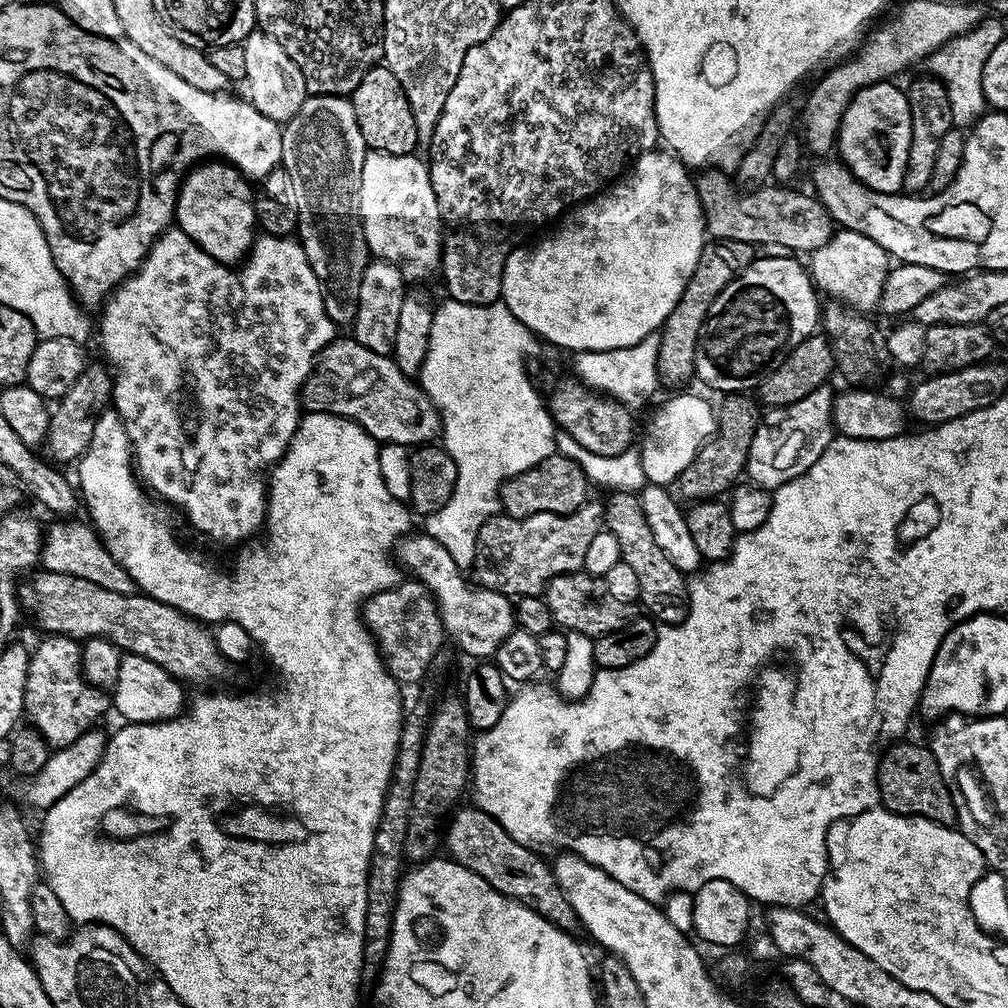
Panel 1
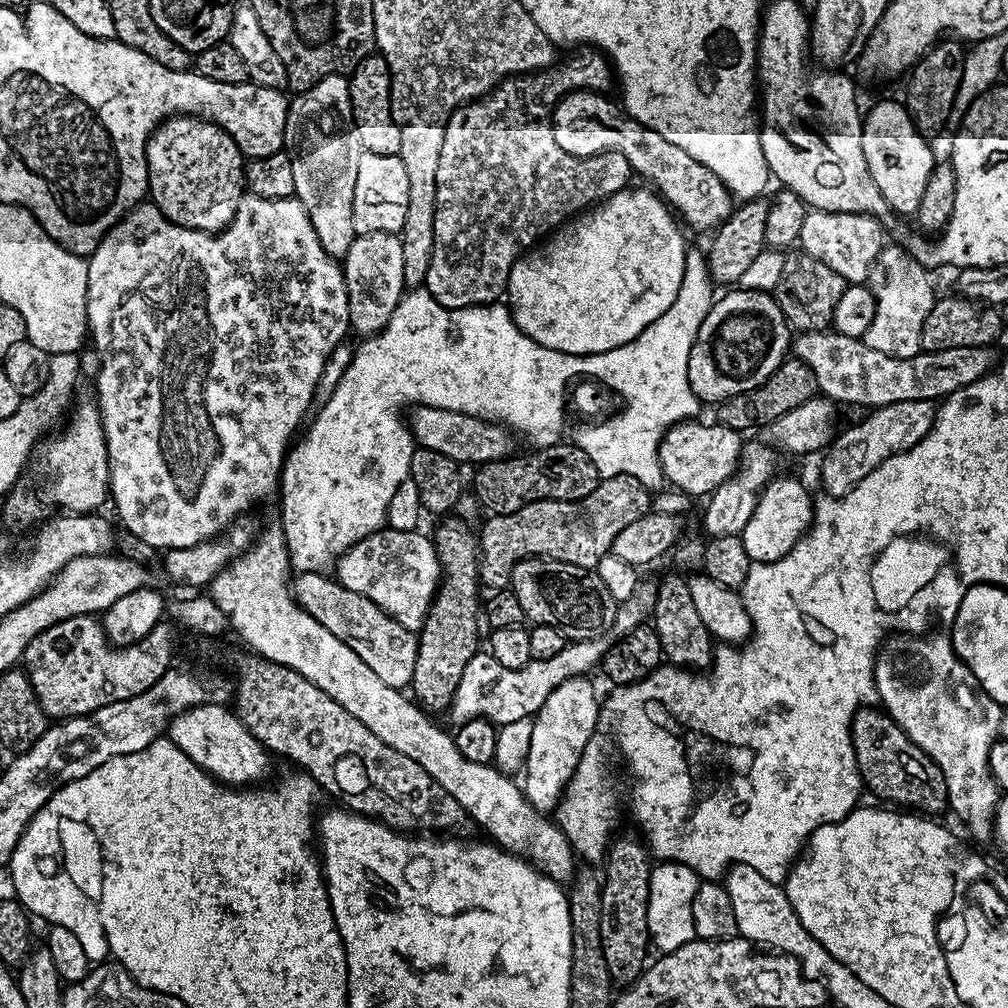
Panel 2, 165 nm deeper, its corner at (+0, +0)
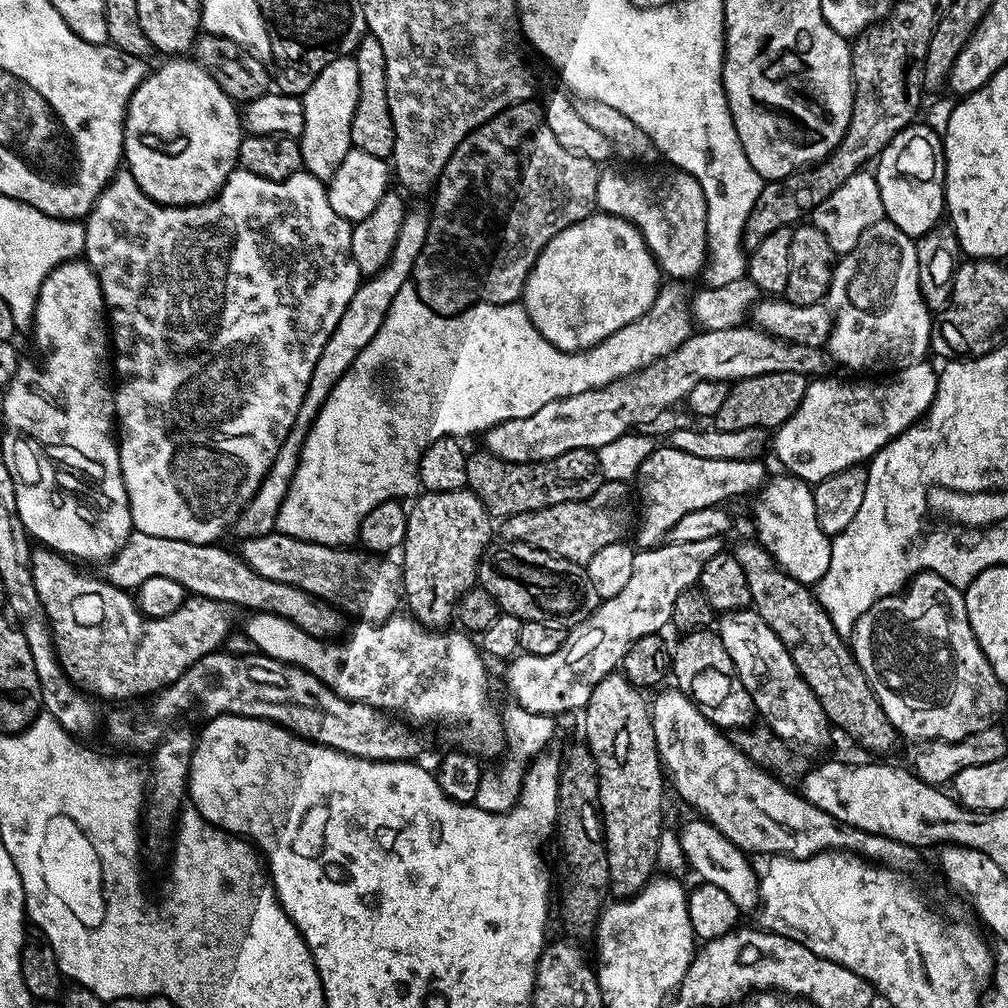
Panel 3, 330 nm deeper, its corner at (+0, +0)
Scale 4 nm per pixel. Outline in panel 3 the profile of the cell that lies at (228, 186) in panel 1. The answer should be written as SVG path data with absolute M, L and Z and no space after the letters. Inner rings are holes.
M168 58L161 68L153 67L134 90L124 119L126 170L154 202L170 206L190 206L212 200L220 193L228 176L238 167L242 139L242 116L237 101L230 97L192 58Z

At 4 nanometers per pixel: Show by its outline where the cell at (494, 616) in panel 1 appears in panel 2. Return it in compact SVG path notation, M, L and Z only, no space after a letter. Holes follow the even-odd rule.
M389 527L370 534L343 552L340 559L335 561L335 568L335 579L343 588L365 596L390 614L394 622L414 633L419 633L424 625L442 575L436 545L429 537L427 540L420 530L402 532Z

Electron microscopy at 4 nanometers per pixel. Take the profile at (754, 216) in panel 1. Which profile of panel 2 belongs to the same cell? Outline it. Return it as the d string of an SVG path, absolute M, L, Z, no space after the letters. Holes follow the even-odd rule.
M577 90L569 92L564 99L559 100L555 110L552 111L554 142L558 142L558 146L562 146L562 150L575 156L597 156L603 152L622 154L630 162L632 171L637 177L645 176L646 179L652 180L651 187L659 193L664 203L685 225L688 223L690 227L697 228L700 232L709 231L708 233L719 228L725 218L732 213L734 197L728 187L720 181L718 174L706 170L706 166L702 166L702 162L690 158L690 154L686 154L686 150L674 146L674 142L666 142L666 138L662 138L662 134L658 134L656 130L650 130L642 122L633 120L617 101L615 104L614 101L607 100L604 96L607 95L596 90Z

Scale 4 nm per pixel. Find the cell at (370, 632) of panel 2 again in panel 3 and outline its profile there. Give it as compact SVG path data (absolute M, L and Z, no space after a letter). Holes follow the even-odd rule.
M133 530L128 541L103 565L102 576L114 586L129 590L140 588L146 578L174 578L174 582L183 586L185 593L220 600L229 606L237 604L247 610L272 612L294 622L294 626L306 630L306 634L336 638L345 631L344 616L336 609L339 607L312 596L298 586L262 578L262 574L255 572L234 552L232 554L216 544L208 543L142 534Z

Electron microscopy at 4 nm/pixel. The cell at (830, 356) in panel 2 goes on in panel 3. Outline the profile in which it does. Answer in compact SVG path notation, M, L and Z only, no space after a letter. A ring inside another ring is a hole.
M755 326L700 330L670 354L658 358L653 364L645 364L622 380L546 402L546 406L542 406L538 414L530 414L530 418L514 418L494 425L483 433L483 447L506 462L519 464L558 458L558 454L570 450L597 450L631 433L637 427L636 420L642 419L647 412L668 408L679 400L681 403L703 380L735 382L775 372L797 372L809 378L819 378L829 371L828 364L830 360L824 348L792 344L771 336L769 332L761 332Z

